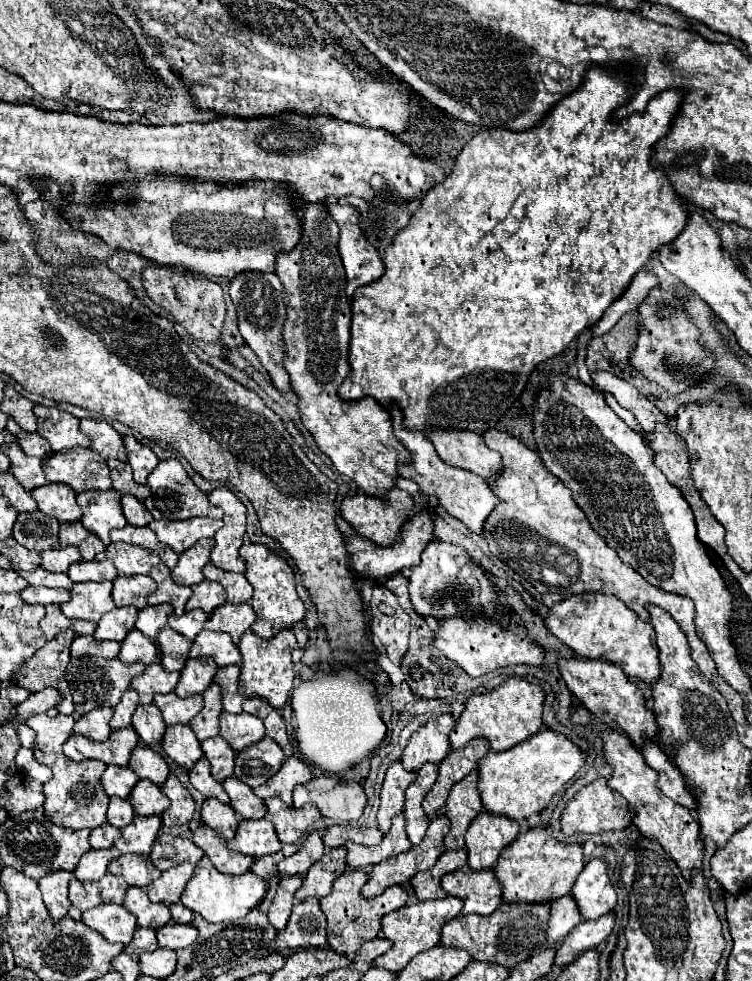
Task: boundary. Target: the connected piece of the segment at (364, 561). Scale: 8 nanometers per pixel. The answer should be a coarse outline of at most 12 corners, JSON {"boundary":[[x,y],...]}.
{"boundary":[[430,510],[410,518],[400,542],[346,538],[356,572],[384,578],[412,568],[434,540]]}

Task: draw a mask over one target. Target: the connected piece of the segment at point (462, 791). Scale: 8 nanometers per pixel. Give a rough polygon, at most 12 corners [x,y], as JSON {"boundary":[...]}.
{"boundary":[[472,770],[444,806],[446,850],[464,848],[466,828],[482,812]]}

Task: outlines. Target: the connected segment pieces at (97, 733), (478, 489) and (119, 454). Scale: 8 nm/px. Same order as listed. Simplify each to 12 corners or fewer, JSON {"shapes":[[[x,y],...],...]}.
{"shapes":[[[112,710],[84,714],[74,732],[94,742],[110,736]],[[422,432],[394,434],[414,464],[400,466],[426,496],[484,536],[484,520],[500,502],[476,474],[448,466]],[[84,418],[80,430],[104,460],[126,462],[124,436],[108,422]]]}

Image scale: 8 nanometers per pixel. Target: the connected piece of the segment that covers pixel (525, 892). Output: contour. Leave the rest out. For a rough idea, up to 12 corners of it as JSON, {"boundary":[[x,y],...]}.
{"boundary":[[534,828],[502,850],[504,902],[568,896],[582,846]]}

